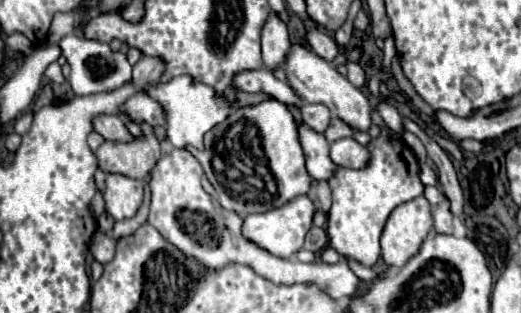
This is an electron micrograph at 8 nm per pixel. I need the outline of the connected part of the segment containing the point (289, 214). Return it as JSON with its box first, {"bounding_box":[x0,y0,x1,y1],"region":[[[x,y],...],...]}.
{"bounding_box":[242,195,316,259],"region":[[[300,195],[300,197],[290,199],[286,205],[272,209],[272,211],[258,213],[258,215],[248,215],[244,219],[242,231],[244,231],[244,237],[252,239],[254,243],[258,243],[260,247],[264,247],[272,255],[288,259],[288,257],[296,255],[302,249],[304,237],[306,237],[306,233],[312,227],[314,213],[316,213],[316,203],[308,195]]]}

